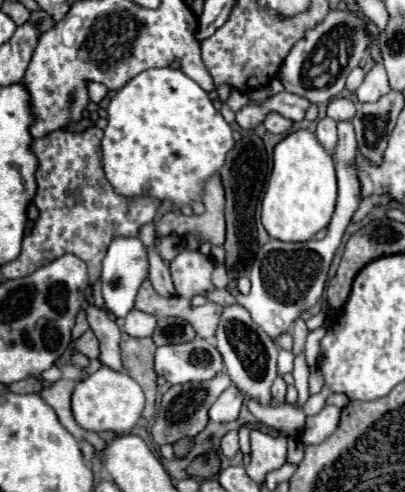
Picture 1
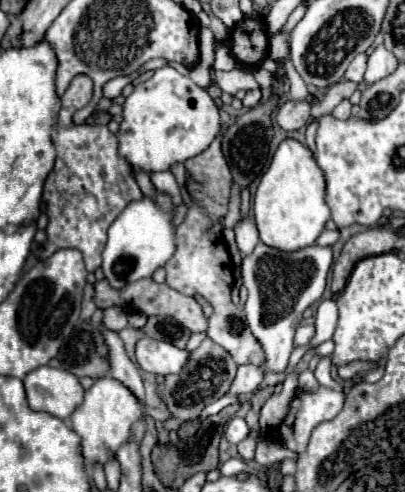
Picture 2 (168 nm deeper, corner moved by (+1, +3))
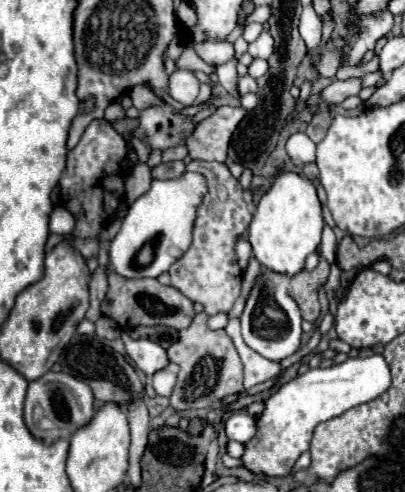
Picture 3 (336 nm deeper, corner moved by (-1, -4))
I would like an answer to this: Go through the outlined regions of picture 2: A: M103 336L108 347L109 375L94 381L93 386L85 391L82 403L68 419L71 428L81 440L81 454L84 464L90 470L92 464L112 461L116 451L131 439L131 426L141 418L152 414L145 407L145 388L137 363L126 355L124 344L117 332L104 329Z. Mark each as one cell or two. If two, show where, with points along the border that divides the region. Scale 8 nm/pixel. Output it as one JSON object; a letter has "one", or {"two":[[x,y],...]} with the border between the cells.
{"A":{"two":[[108,375],[117,379],[144,405]]}}

